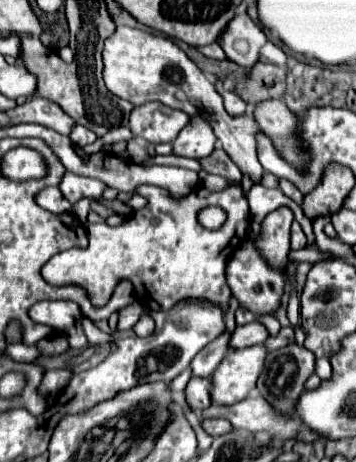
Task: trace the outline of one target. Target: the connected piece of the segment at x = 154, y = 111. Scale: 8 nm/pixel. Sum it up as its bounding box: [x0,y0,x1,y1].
[129,103,189,143]

